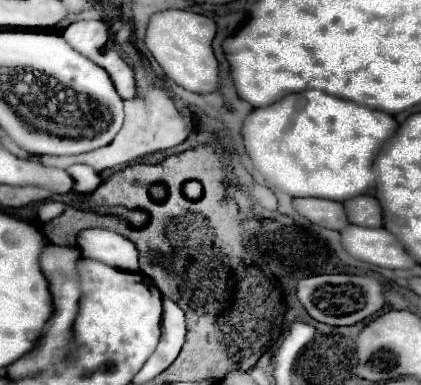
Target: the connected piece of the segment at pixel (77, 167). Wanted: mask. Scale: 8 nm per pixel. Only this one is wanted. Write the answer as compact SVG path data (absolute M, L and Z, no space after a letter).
M74 164L74 166L70 166L70 176L82 180L82 192L84 194L86 192L94 192L100 186L100 182L102 182L100 174L96 170L92 170L90 166L86 166L86 164Z

